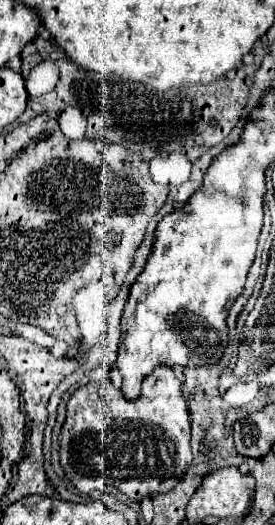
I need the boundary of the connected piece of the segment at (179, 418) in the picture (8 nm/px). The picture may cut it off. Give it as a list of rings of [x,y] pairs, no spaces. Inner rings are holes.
[[[155,367],[145,379],[141,397],[129,401],[109,379],[79,387],[69,403],[59,435],[59,457],[67,479],[81,491],[93,493],[115,487],[131,501],[165,493],[185,475],[191,463],[191,423],[181,397],[181,381],[171,367]]]

